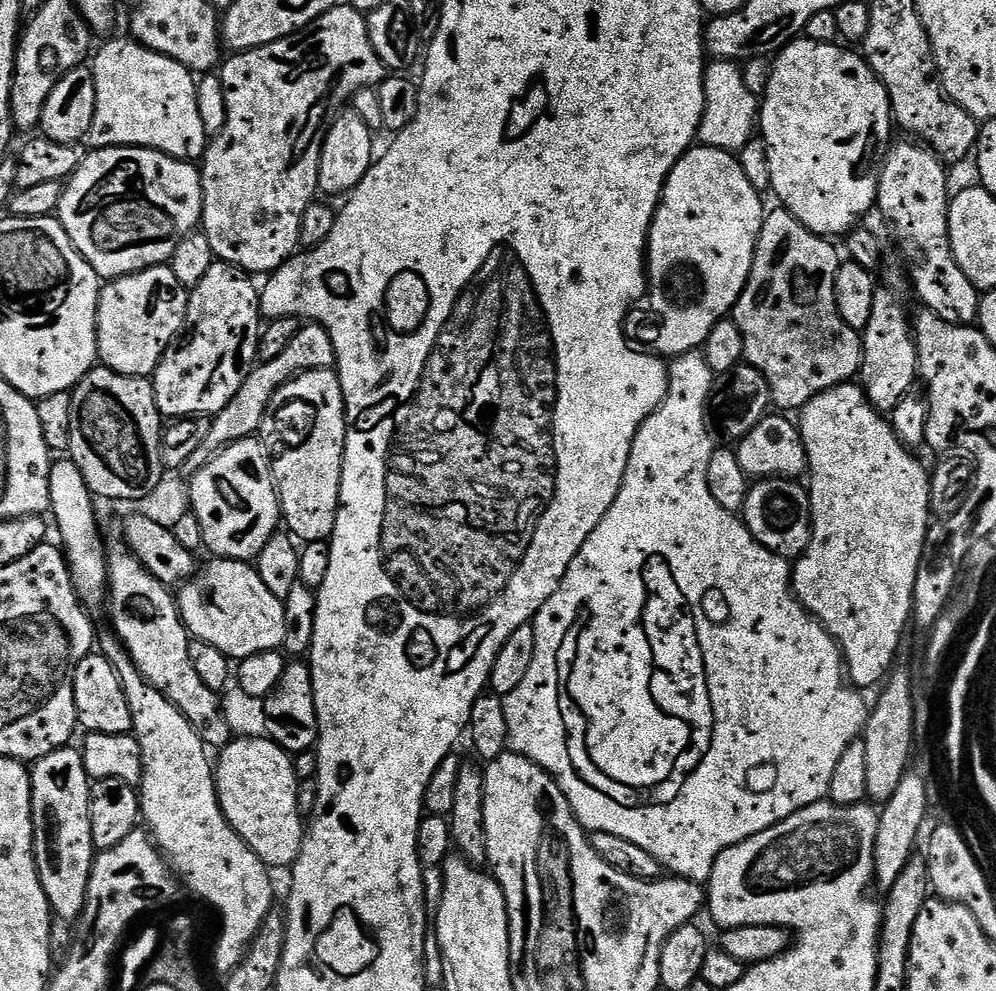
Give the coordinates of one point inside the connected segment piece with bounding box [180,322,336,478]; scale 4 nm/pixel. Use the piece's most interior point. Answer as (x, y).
(312, 348)

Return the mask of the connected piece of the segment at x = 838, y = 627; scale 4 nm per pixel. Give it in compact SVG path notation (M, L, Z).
M859 383L839 384L822 394L818 394L812 401L799 409L799 416L800 437L804 443L806 458L808 459L806 487L808 501L812 503L812 537L808 543L808 549L800 555L791 569L790 583L796 599L804 605L804 609L812 613L820 621L823 628L832 635L833 640L839 644L846 665L847 679L857 689L865 690L864 688L872 687L875 689L891 673L897 663L896 651L899 650L900 643L904 640L904 631L910 628L914 578L918 578L918 566L921 558L926 554L924 539L928 536L928 508L933 507L930 472L912 457L915 455L896 437L896 431L893 430L891 423L876 411L875 406L866 398Z

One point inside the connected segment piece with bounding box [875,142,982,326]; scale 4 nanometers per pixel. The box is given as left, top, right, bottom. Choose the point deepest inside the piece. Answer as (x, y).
(912, 194)

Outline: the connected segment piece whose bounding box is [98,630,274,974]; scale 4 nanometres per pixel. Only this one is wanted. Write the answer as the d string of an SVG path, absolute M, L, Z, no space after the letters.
M105 630L104 633L99 633L98 636L98 652L99 655L105 656L110 662L110 666L114 666L114 670L120 676L122 682L122 690L126 694L126 702L130 702L130 714L132 715L132 732L135 735L138 746L142 750L142 778L138 785L138 791L140 793L140 814L143 823L146 825L147 831L150 833L151 839L154 841L157 848L160 849L161 853L166 857L169 865L174 869L175 875L179 877L184 884L193 892L196 896L201 896L206 903L212 908L217 908L220 911L220 920L224 923L224 929L220 932L220 941L216 944L216 968L221 974L227 974L233 972L244 960L245 954L249 948L252 947L252 943L256 941L257 936L260 935L260 929L264 926L264 919L267 916L273 915L274 908L272 908L272 880L270 875L270 869L268 865L262 863L258 858L258 854L254 854L254 850L249 844L241 838L234 829L230 826L230 822L224 816L224 812L220 808L220 800L216 796L216 774L214 771L213 761L208 761L208 755L210 755L209 749L206 747L204 740L194 730L194 726L190 721L182 714L182 710L178 710L178 706L174 706L174 702L170 702L163 696L160 691L156 689L153 684L149 684L145 680L144 675L136 669L134 662L130 658L130 654L124 649L124 644L121 640L115 636L111 631Z

